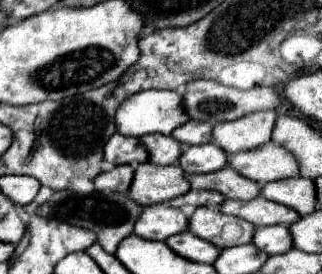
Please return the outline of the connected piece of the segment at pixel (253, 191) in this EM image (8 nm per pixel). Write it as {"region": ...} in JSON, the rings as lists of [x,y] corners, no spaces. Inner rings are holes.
{"region":[[[230,166],[210,174],[188,176],[188,182],[192,184],[194,190],[216,190],[226,198],[234,198],[234,200],[252,200],[260,196],[260,184],[248,180]]]}

